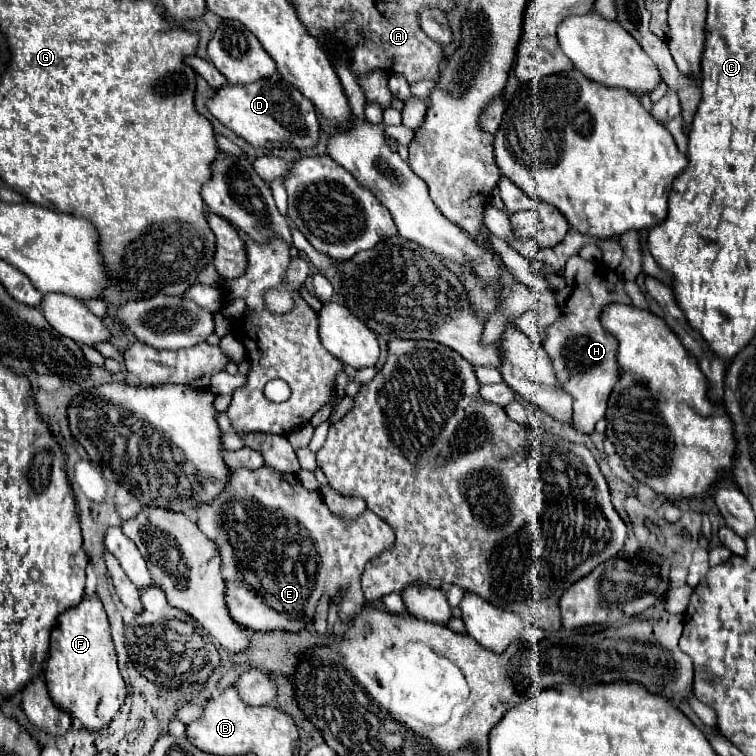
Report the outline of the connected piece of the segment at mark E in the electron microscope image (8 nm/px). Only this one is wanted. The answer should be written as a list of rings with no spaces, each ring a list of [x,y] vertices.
[[[263,466],[259,470],[233,470],[227,490],[207,506],[199,506],[199,528],[207,538],[219,544],[223,552],[223,578],[227,578],[227,606],[235,622],[259,632],[299,632],[307,622],[315,620],[317,602],[327,596],[329,604],[343,592],[339,602],[339,618],[351,622],[363,608],[365,596],[361,592],[361,572],[365,564],[393,548],[395,532],[387,522],[365,510],[355,520],[345,522],[335,516],[323,502],[319,492],[303,488],[295,474],[283,474],[275,468]]]

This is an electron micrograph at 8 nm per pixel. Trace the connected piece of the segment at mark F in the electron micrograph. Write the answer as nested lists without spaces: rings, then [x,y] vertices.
[[[97,594],[83,596],[77,606],[71,606],[57,618],[51,630],[51,648],[45,662],[45,678],[53,702],[59,708],[69,710],[71,718],[81,720],[81,724],[89,730],[105,728],[119,712],[127,692],[117,668],[117,654],[107,614]]]

